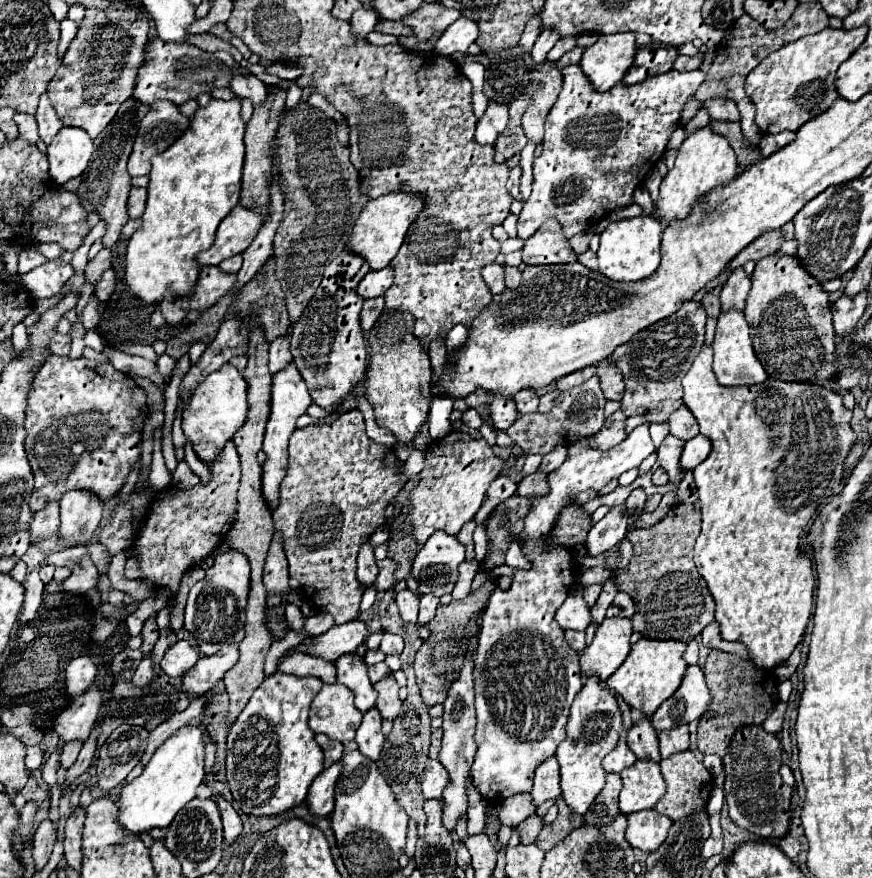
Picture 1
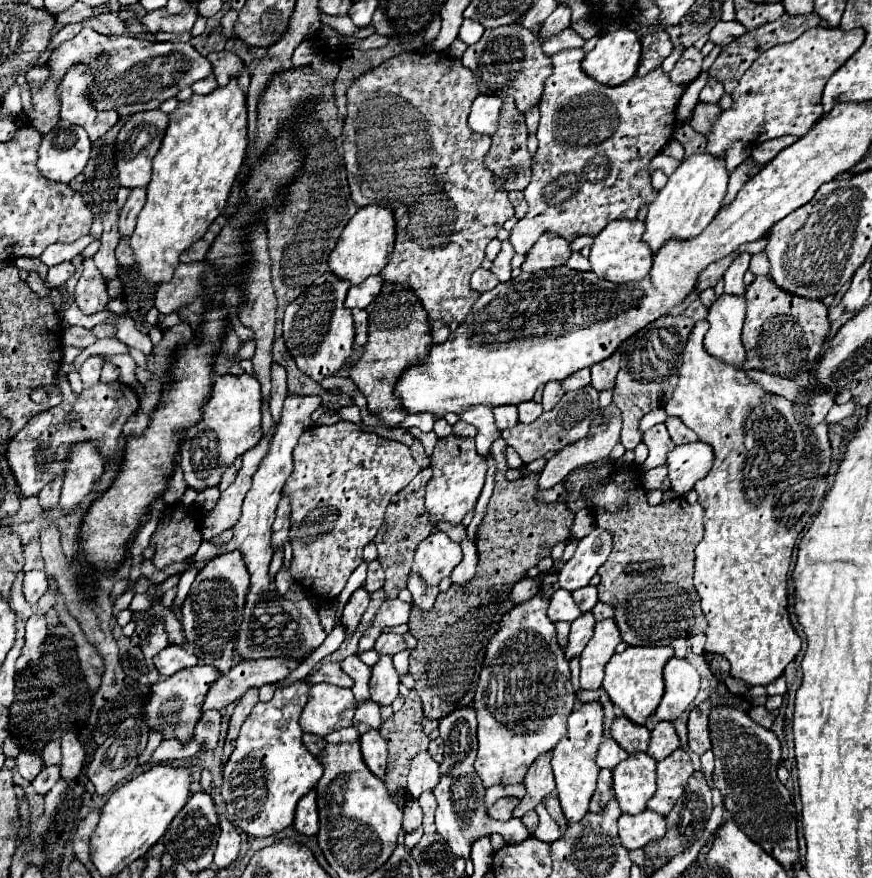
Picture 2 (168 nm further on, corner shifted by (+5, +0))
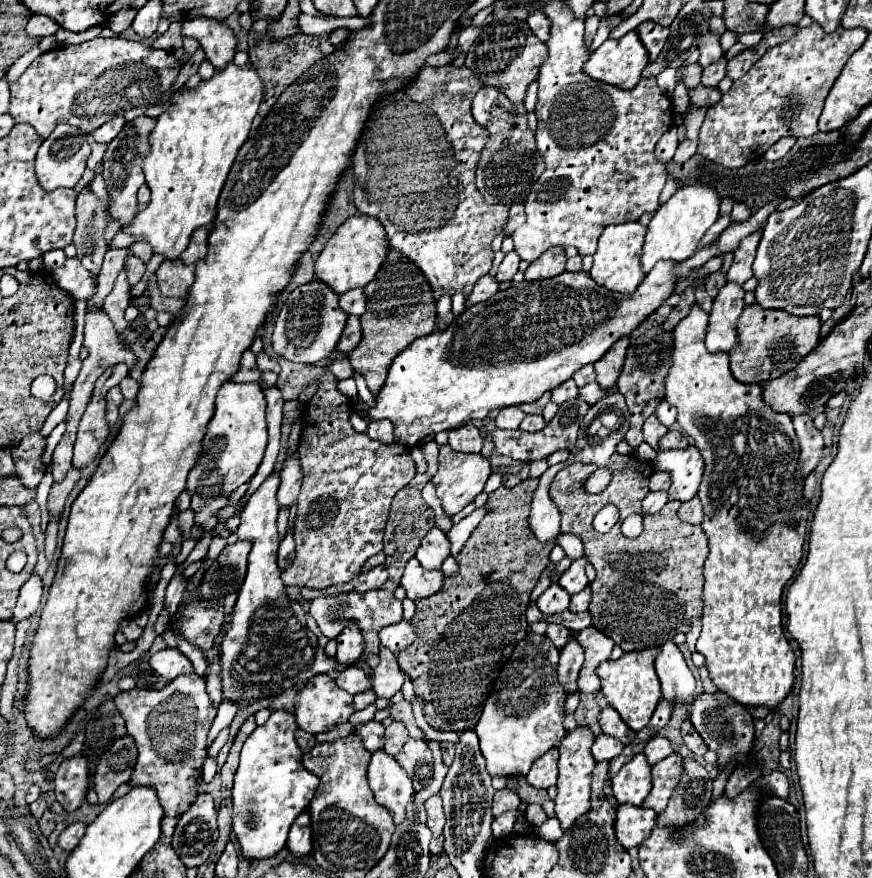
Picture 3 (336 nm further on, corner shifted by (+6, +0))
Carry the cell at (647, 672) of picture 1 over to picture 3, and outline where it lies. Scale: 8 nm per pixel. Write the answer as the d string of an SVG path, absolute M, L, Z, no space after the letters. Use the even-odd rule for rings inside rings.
M659 647L631 651L631 653L623 653L615 661L605 661L597 667L597 675L601 679L601 693L605 695L605 701L613 709L617 709L621 719L633 731L639 731L649 723L649 719L661 699L661 687L659 687L659 679L655 673L655 655L657 653L659 653Z

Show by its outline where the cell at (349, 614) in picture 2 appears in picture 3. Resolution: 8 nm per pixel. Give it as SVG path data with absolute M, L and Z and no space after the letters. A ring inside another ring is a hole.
M353 619L347 623L341 635L337 635L337 661L343 665L351 665L355 659L359 659L361 651L363 651L363 637L361 629Z

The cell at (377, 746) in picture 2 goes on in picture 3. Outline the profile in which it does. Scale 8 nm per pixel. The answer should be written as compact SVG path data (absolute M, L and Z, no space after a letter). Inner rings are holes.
M377 749L371 753L367 775L377 803L391 811L395 825L403 823L407 805L413 801L415 789L401 765L395 761L395 757L385 753L383 749Z

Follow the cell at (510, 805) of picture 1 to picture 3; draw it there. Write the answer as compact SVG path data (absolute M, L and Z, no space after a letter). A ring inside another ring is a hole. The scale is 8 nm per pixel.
M501 789L495 793L493 797L493 817L505 813L505 811L511 811L511 809L519 809L521 807L521 799L515 791L509 791L509 789Z

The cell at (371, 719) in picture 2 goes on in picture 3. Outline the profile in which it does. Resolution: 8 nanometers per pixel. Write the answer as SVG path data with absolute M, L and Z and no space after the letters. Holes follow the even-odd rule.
M367 721L355 727L355 733L361 737L365 749L375 751L375 749L383 749L383 733L385 733L385 725L381 721Z

